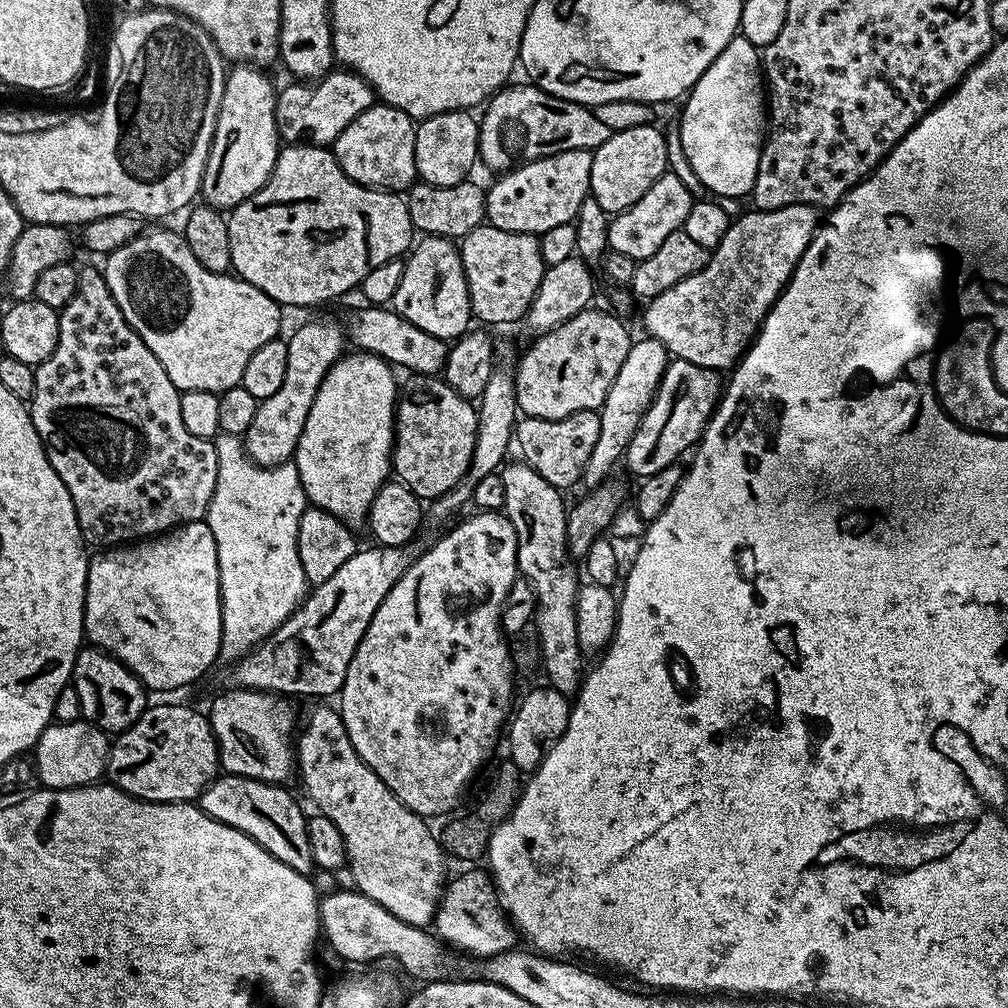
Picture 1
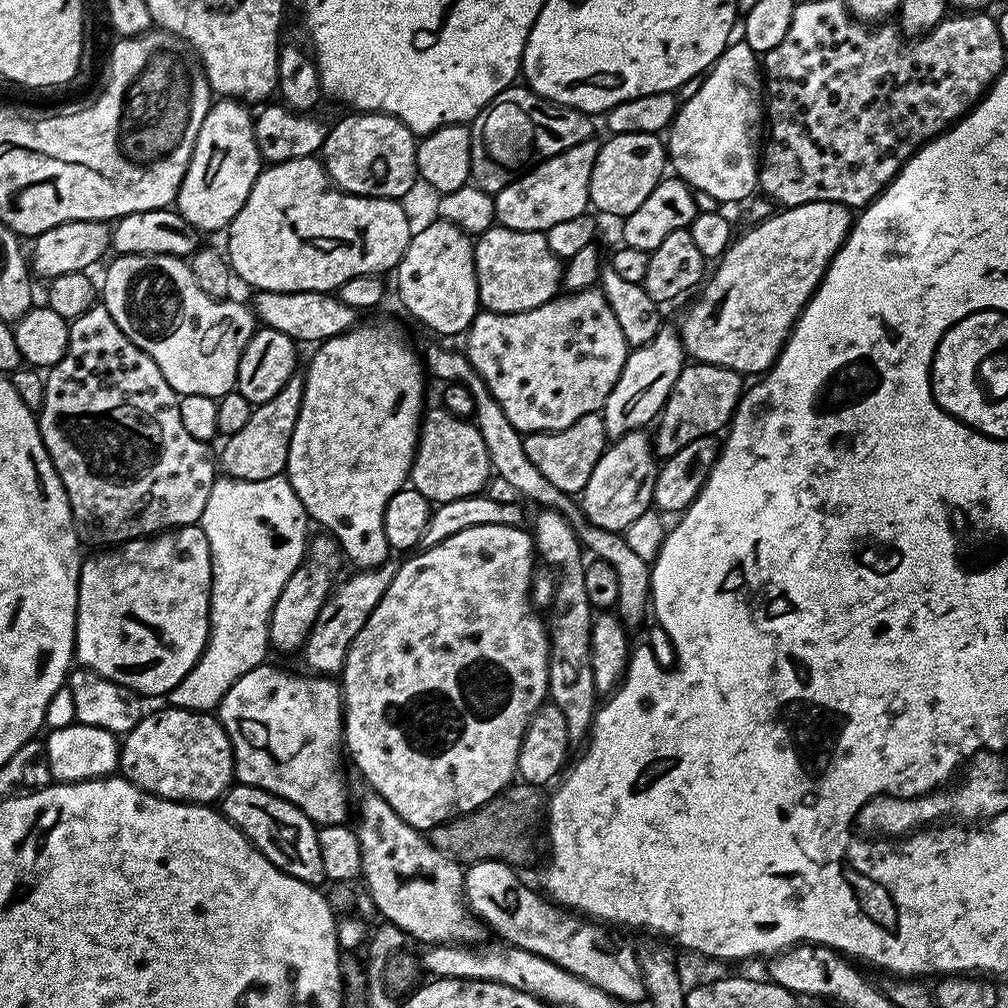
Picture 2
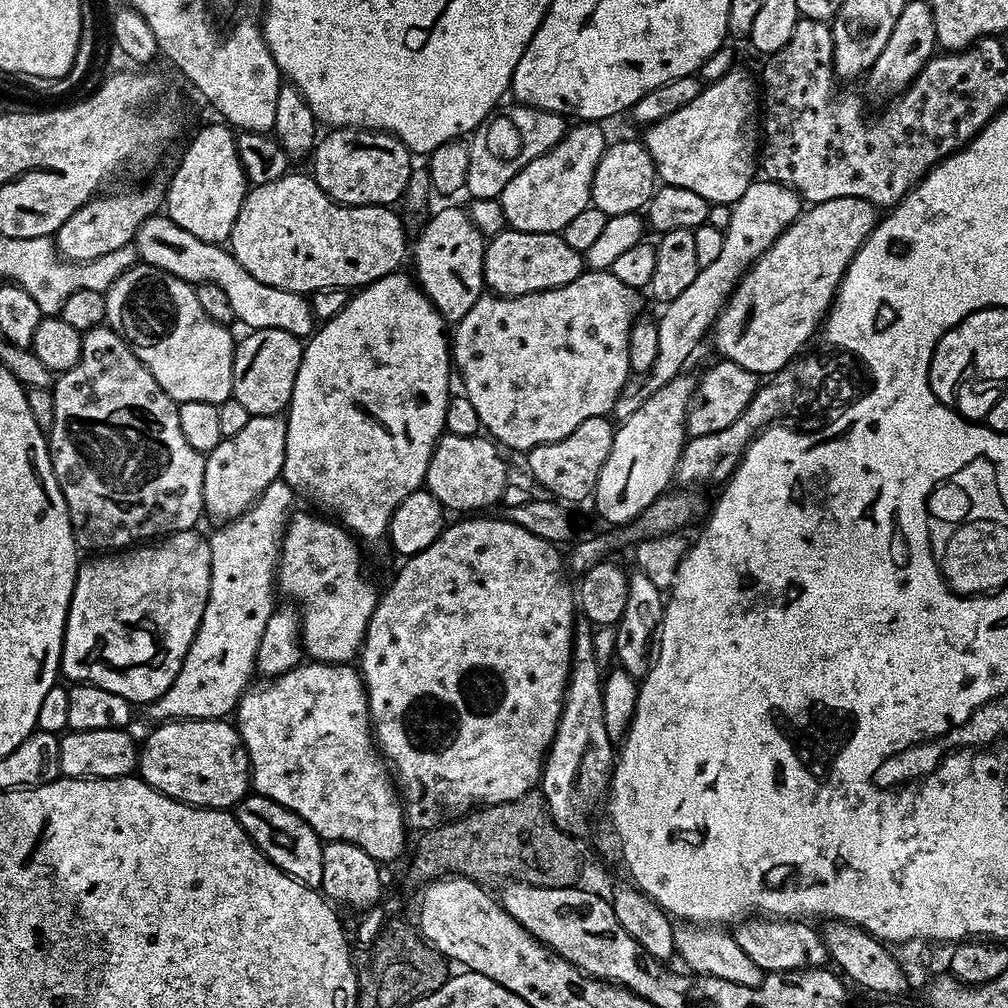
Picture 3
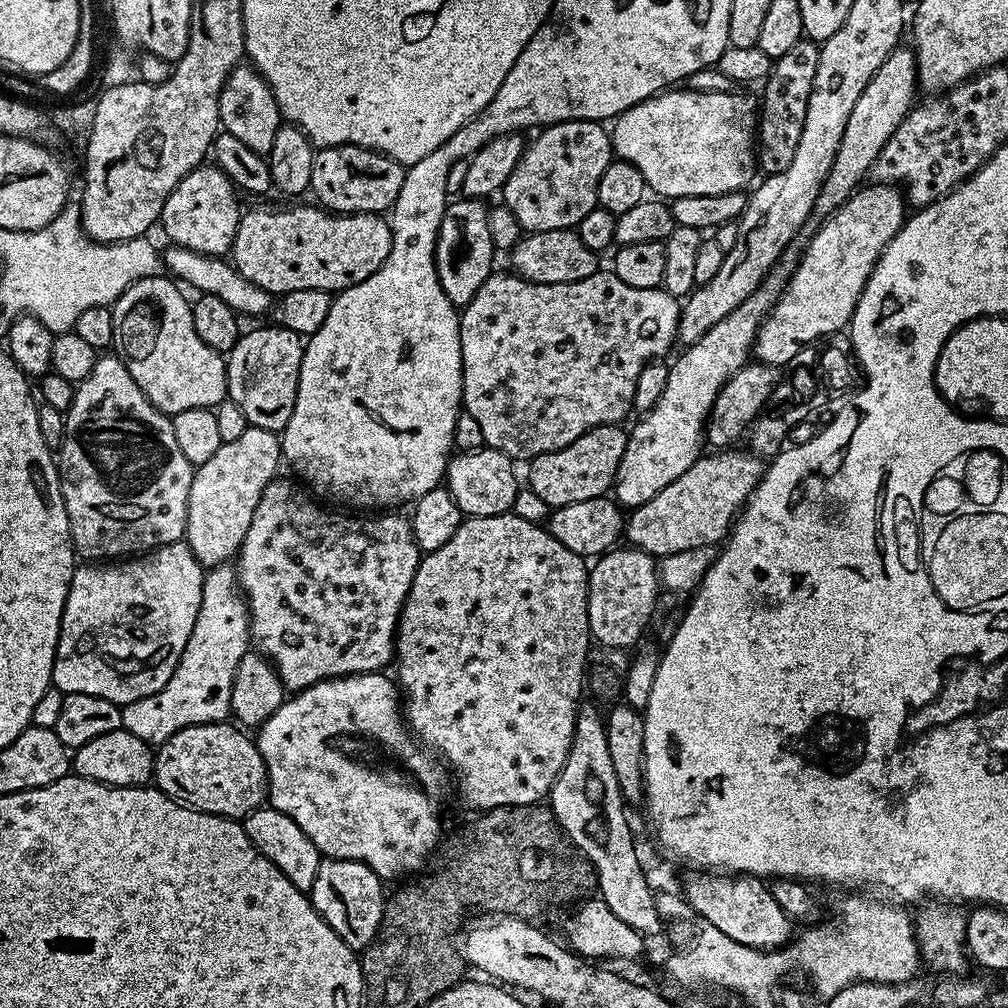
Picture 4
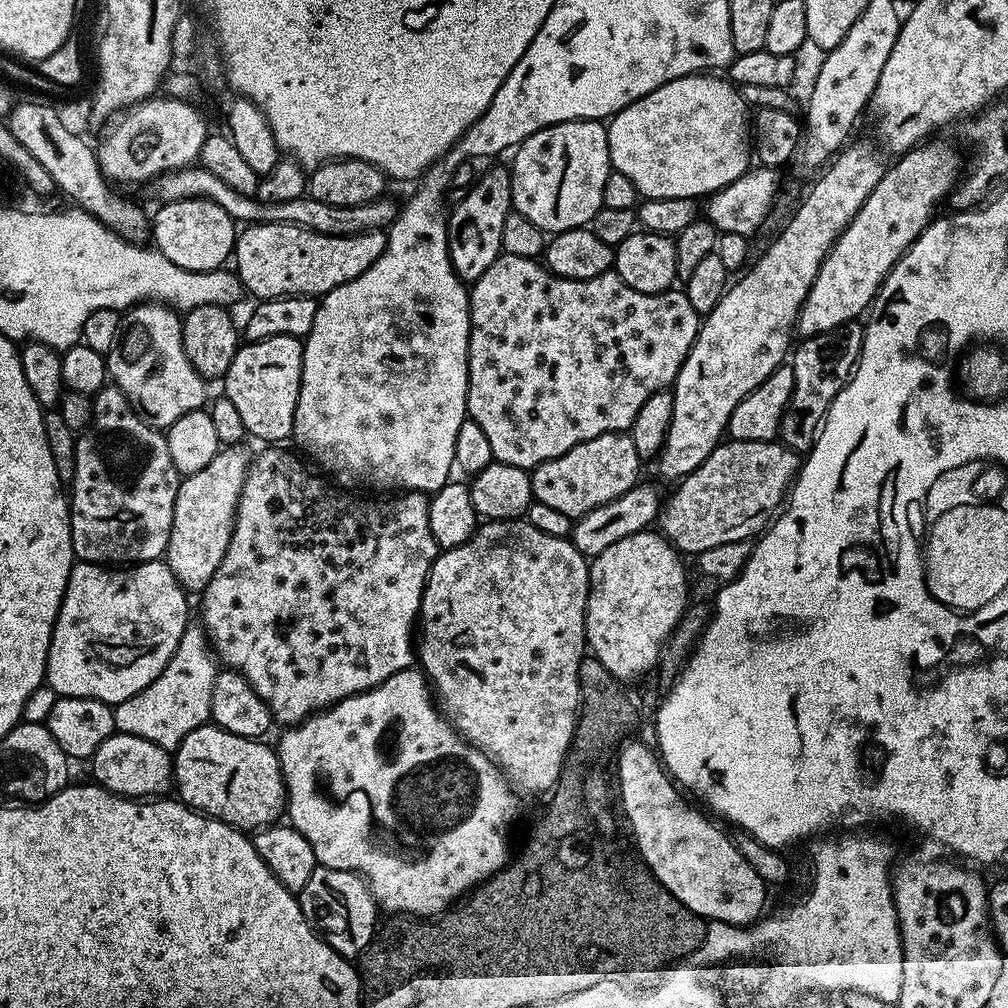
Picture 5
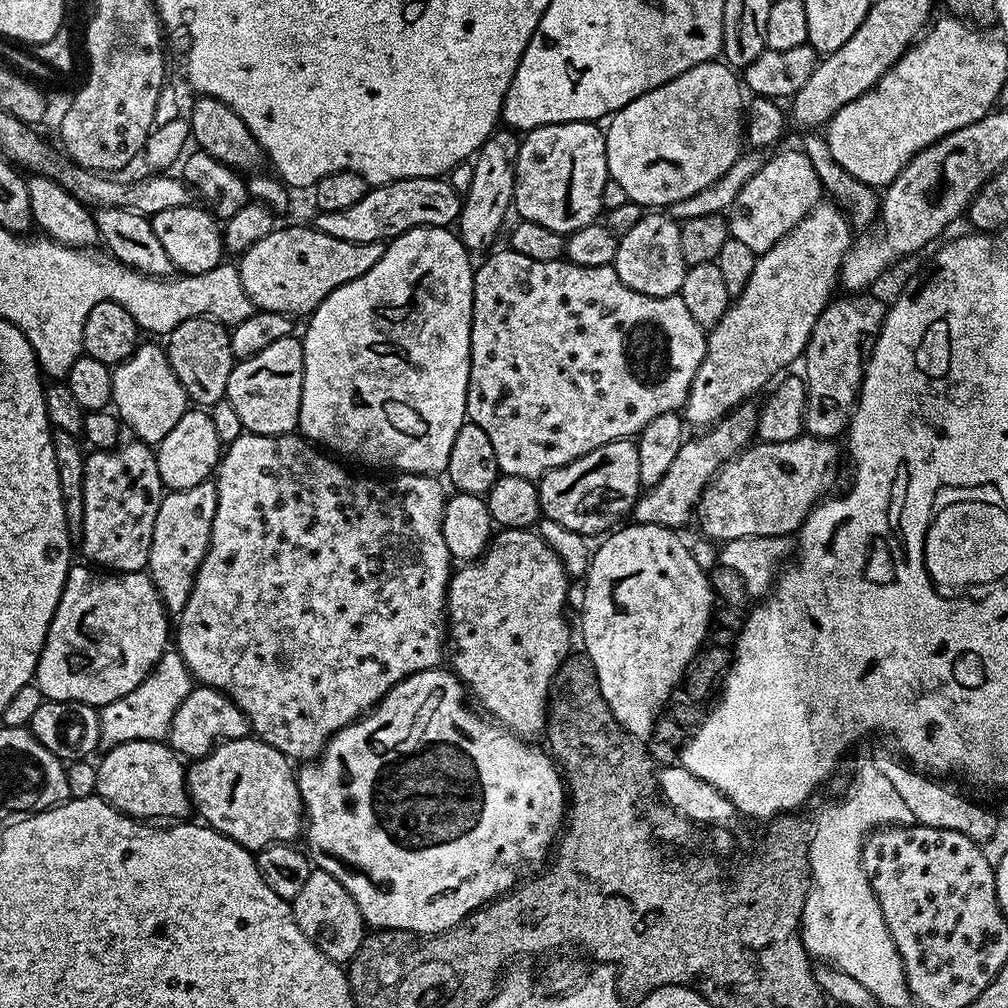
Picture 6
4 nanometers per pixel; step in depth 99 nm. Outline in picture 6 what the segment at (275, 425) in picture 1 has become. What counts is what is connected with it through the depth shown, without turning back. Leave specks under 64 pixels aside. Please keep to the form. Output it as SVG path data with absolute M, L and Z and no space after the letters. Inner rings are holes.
M211 479L202 481L198 486L190 486L190 490L165 491L162 506L158 506L158 519L154 522L154 538L150 542L150 558L146 571L151 576L164 607L168 609L169 613L178 614L190 598L196 575L208 553L217 506L216 485Z

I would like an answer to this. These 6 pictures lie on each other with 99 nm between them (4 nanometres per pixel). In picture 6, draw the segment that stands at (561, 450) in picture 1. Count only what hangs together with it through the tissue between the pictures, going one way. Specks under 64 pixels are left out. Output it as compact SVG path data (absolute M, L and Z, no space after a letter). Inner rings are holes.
M631 439L606 442L566 466L551 468L549 472L539 477L538 487L543 519L558 522L558 526L566 526L566 530L574 530L586 538L593 538L592 536L596 535L599 537L615 529L621 523L620 516L627 517L642 495L638 478L638 450Z

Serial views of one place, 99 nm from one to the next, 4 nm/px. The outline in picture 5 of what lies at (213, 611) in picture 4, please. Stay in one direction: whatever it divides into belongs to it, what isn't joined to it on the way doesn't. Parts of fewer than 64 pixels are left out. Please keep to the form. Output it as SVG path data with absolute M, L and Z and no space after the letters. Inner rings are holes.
M189 626L182 634L170 662L166 662L166 670L162 670L150 686L115 705L117 729L135 736L150 737L158 746L174 750L192 728L199 728L209 721L217 673L218 664L205 629Z

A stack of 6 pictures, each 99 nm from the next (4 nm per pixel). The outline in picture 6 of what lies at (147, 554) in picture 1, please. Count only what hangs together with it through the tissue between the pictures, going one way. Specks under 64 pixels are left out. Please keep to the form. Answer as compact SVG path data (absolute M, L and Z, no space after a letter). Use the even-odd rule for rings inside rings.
M73 566L68 570L68 577L64 583L64 593L58 602L58 606L54 610L54 618L48 627L46 642L40 651L40 661L36 667L34 683L39 686L40 693L49 700L73 700L74 702L82 702L83 704L90 704L93 706L115 704L118 698L128 696L130 690L137 688L137 686L147 678L148 673L156 667L156 664L162 658L162 654L169 647L170 624L168 628L168 619L170 619L170 613L168 609L164 607L162 598L158 594L158 590L154 586L154 582L152 581L151 576L148 575L147 571L105 574L103 571L93 570L88 566L83 567L84 568Z

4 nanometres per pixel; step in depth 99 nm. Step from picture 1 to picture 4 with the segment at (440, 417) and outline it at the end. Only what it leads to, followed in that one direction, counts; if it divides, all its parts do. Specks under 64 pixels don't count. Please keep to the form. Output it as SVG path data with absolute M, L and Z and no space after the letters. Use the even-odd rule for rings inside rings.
M487 446L475 452L460 452L448 461L446 487L465 517L501 516L512 512L518 491L516 472L512 467L514 461L511 456Z

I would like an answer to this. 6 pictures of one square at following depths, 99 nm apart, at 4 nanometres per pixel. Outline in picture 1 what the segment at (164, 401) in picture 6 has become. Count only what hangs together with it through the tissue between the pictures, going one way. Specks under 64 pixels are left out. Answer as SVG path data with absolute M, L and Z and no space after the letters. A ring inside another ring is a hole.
M152 228L149 232L148 229L141 231L140 235L123 244L118 250L107 253L105 260L108 261L102 264L102 271L106 278L106 286L110 286L110 294L114 294L114 302L118 302L118 310L122 310L126 322L130 322L130 326L136 331L138 338L142 338L142 342L146 342L146 346L150 346L154 358L158 358L158 362L162 362L162 370L166 370L166 374L170 374L170 382L174 382L174 386L181 392L206 390L219 394L237 387L244 379L246 362L250 362L254 350L258 350L258 346L266 346L266 342L275 340L281 335L281 305L270 299L262 290L258 290L258 286L250 286L250 282L240 279L235 274L206 270L206 266L202 266L202 262L198 262L198 258L194 258L190 246L179 231L171 232L168 228Z

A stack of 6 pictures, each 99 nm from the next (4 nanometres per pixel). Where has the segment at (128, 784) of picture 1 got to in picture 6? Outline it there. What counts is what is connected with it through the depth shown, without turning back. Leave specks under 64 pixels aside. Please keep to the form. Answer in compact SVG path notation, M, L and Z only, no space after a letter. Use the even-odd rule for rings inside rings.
M259 738L225 740L216 744L207 756L189 763L186 783L191 803L200 811L199 819L221 837L238 842L249 850L269 848L271 844L292 844L301 839L306 828L304 803L300 797L297 773L292 772L289 757Z

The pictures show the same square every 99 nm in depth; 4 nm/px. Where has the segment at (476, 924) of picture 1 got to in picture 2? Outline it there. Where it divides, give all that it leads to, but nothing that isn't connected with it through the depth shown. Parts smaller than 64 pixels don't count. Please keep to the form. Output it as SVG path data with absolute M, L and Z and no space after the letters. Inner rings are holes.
M478 860L469 863L464 868L464 903L468 906L468 911L484 925L489 933L498 936L505 945L522 950L530 950L530 954L538 954L598 986L598 990L606 990L615 1000L623 1002L625 1005L636 1004L639 1000L645 999L644 995L644 972L640 969L640 957L637 949L631 948L620 936L615 936L603 923L593 922L567 908L553 904L551 900L545 898L535 887L527 888L520 884L516 877L516 872L511 868L511 863L499 860Z

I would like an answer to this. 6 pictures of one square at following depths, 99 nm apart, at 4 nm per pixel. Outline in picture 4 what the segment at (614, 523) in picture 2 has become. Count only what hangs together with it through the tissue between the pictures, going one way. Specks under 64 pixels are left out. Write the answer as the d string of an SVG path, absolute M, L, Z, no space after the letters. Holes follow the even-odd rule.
M787 248L780 256L780 263L773 266L758 290L754 290L742 306L738 306L722 322L710 326L698 342L687 345L684 353L676 361L671 361L662 398L658 398L652 409L643 413L640 421L628 432L626 454L622 454L622 462L616 471L614 499L617 504L631 510L642 502L650 502L662 486L670 486L678 474L686 474L686 470L690 470L690 466L700 459L700 447L706 444L706 425L714 402L726 381L749 363L754 352L756 332L784 292L797 259L797 249Z

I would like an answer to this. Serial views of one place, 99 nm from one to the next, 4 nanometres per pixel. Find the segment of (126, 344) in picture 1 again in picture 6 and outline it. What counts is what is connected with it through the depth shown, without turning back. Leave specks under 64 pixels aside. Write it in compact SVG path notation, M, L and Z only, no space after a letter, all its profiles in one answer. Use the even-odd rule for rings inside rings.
M135 438L121 442L107 450L92 450L84 462L84 525L78 548L84 551L89 565L113 573L142 572L150 558L150 542L154 538L154 522L158 519L158 506L166 491L158 474L158 462L153 445Z

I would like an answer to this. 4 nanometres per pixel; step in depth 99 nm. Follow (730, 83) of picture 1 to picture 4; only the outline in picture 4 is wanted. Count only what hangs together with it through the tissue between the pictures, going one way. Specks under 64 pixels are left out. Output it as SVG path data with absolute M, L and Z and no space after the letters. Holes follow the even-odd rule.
M665 90L615 117L610 128L613 153L638 166L645 185L660 198L747 189L758 168L757 105L740 92L676 91Z

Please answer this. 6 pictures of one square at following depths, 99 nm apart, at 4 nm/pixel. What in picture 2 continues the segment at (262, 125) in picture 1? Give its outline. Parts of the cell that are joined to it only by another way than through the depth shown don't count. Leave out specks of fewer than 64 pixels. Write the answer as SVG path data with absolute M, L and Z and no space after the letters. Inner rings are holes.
M220 98L213 103L211 110L206 114L206 122L202 122L202 130L198 130L198 142L194 144L194 154L190 158L190 166L186 166L186 174L182 178L182 186L178 190L174 201L175 211L179 212L180 217L184 219L188 225L195 228L197 233L204 234L204 232L220 232L223 233L231 224L232 219L238 214L238 210L242 210L242 206L246 206L246 198L250 198L250 190L254 186L254 182L258 178L258 174L262 170L262 161L260 158L260 151L258 150L258 142L254 138L254 116L250 111L248 113L249 105L239 100L231 98Z

